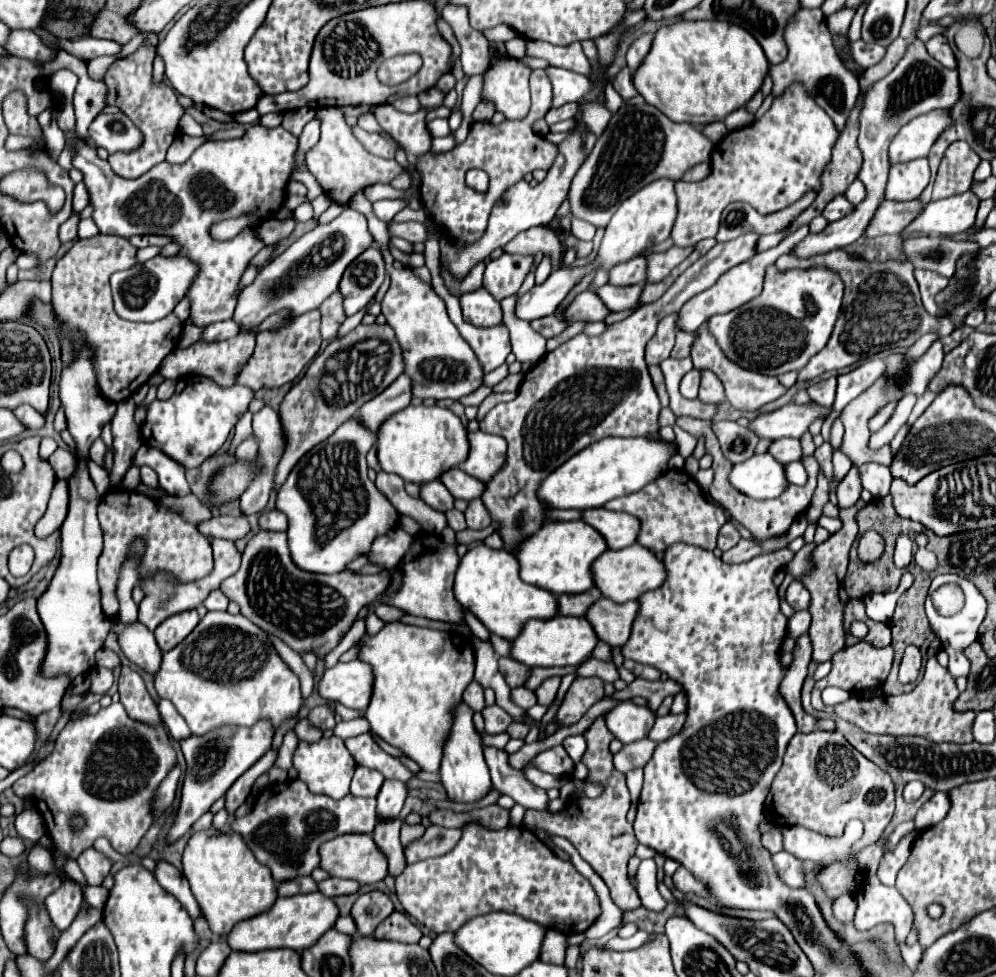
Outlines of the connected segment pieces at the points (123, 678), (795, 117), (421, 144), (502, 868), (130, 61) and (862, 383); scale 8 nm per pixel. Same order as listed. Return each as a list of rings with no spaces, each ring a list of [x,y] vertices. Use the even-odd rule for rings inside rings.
[[[122,670],[120,674],[120,702],[124,704],[126,712],[130,718],[142,720],[142,722],[152,722],[152,724],[162,724],[158,706],[150,698],[142,676],[136,670]]]
[[[794,82],[754,124],[728,132],[712,150],[712,172],[700,182],[676,182],[678,216],[672,228],[676,246],[694,246],[718,232],[720,212],[730,202],[748,202],[760,214],[772,214],[800,200],[808,190],[820,190],[820,176],[832,158],[838,132],[828,114],[816,106],[808,90]]]
[[[384,104],[384,106],[374,108],[374,116],[378,124],[404,146],[410,164],[416,164],[416,160],[430,150],[432,136],[426,128],[424,110],[416,114],[404,114],[404,112],[394,110],[390,104]]]
[[[478,824],[464,826],[464,834],[452,852],[416,864],[408,864],[404,868],[404,872],[396,878],[396,896],[412,918],[416,918],[422,926],[436,934],[454,932],[468,918],[494,910],[504,910],[570,936],[586,932],[602,912],[596,890],[574,868],[574,864],[560,860],[542,840],[536,838],[534,832],[526,830],[524,826],[508,826],[504,830],[486,830]]]
[[[144,40],[134,54],[116,60],[116,64],[110,66],[106,76],[102,78],[102,82],[106,84],[106,106],[120,108],[120,112],[132,118],[132,122],[136,122],[136,126],[140,126],[144,134],[144,146],[132,152],[116,152],[108,157],[114,174],[124,178],[138,178],[164,160],[170,144],[178,136],[180,118],[184,116],[184,108],[178,104],[176,92],[168,84],[152,86],[154,56],[156,46]]]
[[[870,358],[868,362],[864,362],[862,366],[854,368],[848,374],[840,374],[838,376],[838,390],[836,390],[836,402],[828,414],[828,418],[822,424],[822,434],[826,438],[826,442],[830,442],[830,428],[832,422],[840,416],[842,408],[852,402],[852,398],[856,398],[856,394],[860,394],[860,390],[866,390],[876,378],[880,378],[880,374],[886,372],[886,362],[882,358]]]

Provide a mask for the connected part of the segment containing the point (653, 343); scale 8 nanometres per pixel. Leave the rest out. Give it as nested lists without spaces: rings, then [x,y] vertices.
[[[668,314],[658,322],[658,330],[646,344],[646,364],[660,364],[670,356],[674,346],[674,322],[678,314]]]

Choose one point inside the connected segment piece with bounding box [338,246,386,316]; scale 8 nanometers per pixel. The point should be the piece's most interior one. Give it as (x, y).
(361, 281)

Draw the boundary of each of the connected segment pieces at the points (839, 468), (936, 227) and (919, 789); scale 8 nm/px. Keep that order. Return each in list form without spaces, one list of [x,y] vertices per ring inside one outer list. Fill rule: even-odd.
[[[834,448],[834,470],[836,470],[836,482],[840,482],[840,480],[848,474],[850,468],[852,468],[850,458],[848,458],[844,452],[840,452],[838,448]]]
[[[968,190],[944,200],[930,202],[924,212],[904,232],[928,232],[934,236],[950,236],[968,232],[974,226],[980,200]]]
[[[908,782],[904,786],[904,800],[914,802],[914,800],[918,800],[922,796],[922,792],[924,792],[924,784],[922,782]]]

